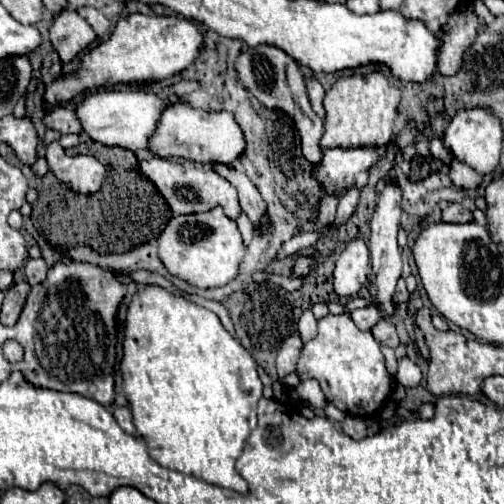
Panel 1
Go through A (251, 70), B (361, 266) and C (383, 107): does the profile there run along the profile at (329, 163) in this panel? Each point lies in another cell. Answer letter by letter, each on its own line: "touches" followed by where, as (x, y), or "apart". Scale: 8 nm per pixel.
A: touches (320, 158)
B: apart
C: touches (357, 147)

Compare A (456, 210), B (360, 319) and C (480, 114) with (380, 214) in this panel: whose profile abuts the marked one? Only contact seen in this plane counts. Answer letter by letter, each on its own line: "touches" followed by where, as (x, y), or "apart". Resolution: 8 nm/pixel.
A: apart
B: touches (378, 307)
C: apart

